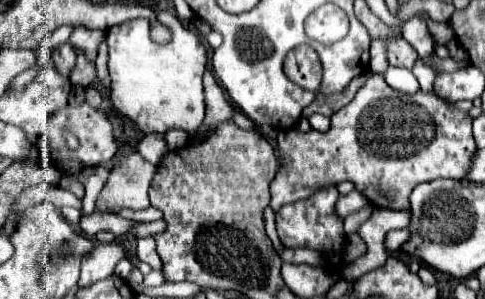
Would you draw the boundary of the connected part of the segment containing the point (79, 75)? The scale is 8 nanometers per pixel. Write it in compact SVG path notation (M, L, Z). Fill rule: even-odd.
M73 46L77 52L75 67L70 74L70 83L72 86L79 85L87 88L93 84L96 78L96 68L94 63L87 60L83 50Z

